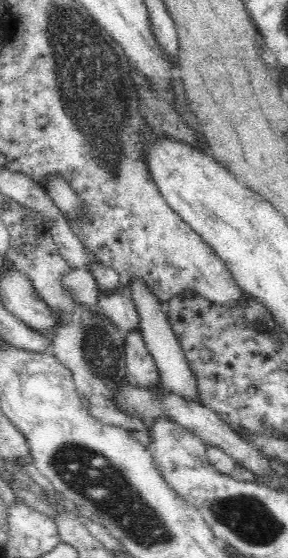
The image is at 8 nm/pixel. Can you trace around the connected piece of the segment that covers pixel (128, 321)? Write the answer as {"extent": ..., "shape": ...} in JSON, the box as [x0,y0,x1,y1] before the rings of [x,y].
{"extent":[98,289,139,334],"shape":[[[121,289],[98,293],[98,307],[123,334],[139,329],[139,316],[131,298]]]}

